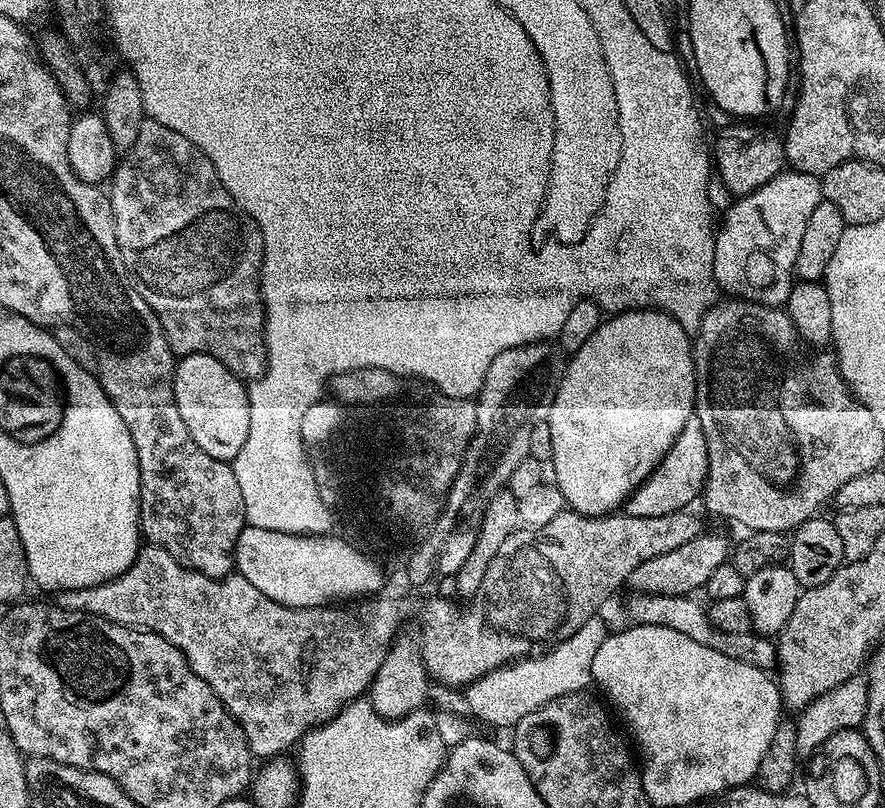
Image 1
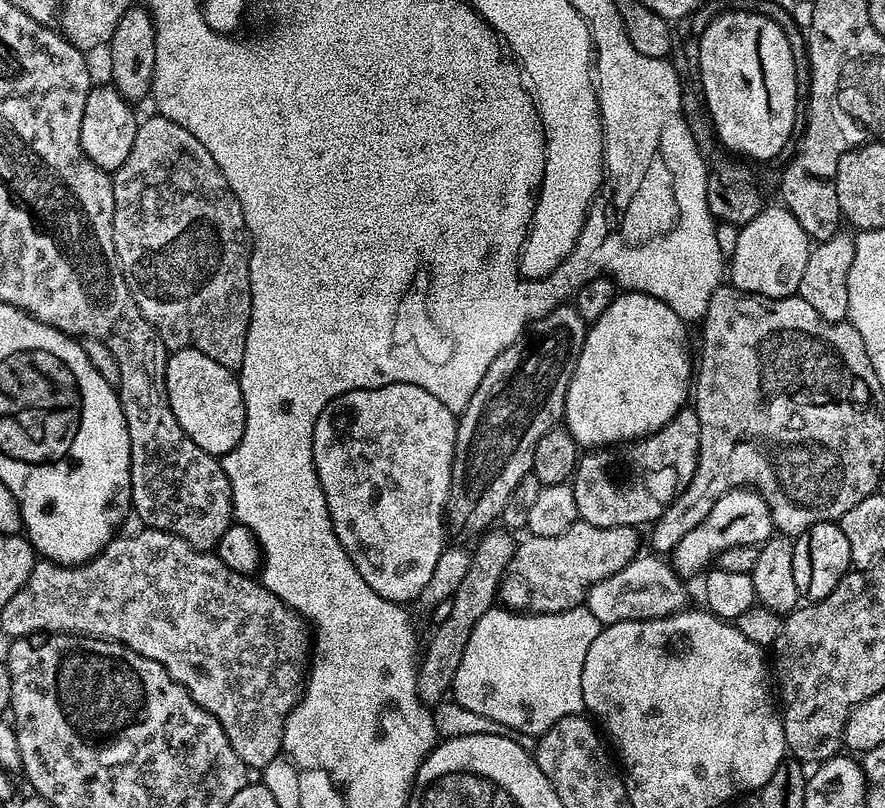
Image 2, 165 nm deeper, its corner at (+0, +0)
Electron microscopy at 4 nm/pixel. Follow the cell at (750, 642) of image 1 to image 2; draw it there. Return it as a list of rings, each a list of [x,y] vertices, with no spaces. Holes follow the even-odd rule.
[[[656,554],[637,555],[618,574],[602,578],[602,582],[593,584],[586,592],[586,607],[601,626],[627,620],[653,620],[687,609],[688,592],[683,588],[681,577],[677,576],[667,559]]]

